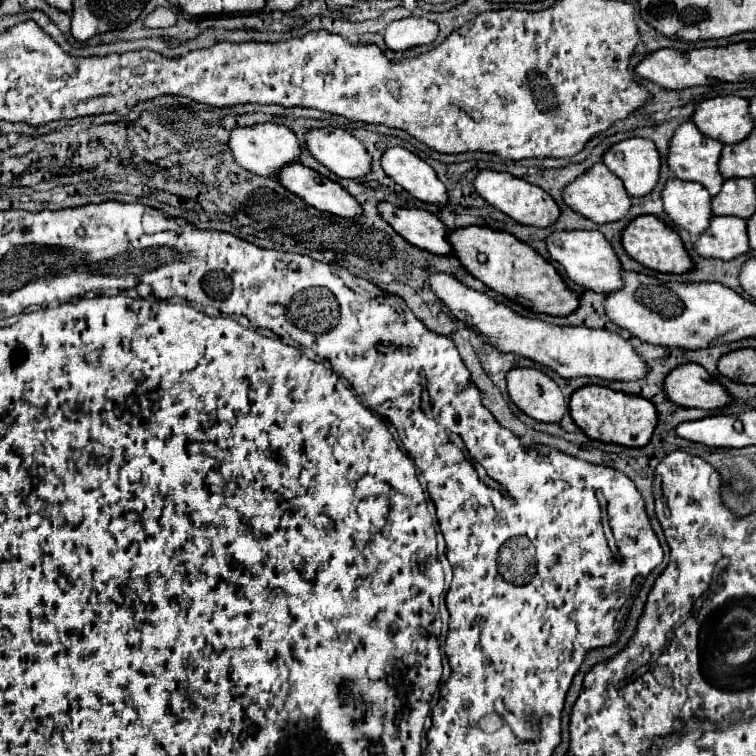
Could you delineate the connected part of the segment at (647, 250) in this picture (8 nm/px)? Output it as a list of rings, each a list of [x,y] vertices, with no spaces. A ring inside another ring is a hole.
[[[638,216],[634,222],[630,222],[628,228],[622,232],[622,244],[636,262],[644,264],[650,270],[664,272],[664,274],[684,274],[694,268],[694,262],[686,252],[678,232],[656,216]]]

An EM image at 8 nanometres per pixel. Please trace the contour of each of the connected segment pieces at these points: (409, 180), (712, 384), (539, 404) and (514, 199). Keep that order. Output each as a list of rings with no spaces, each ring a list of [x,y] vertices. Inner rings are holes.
[[[388,148],[382,156],[382,168],[396,184],[400,184],[414,198],[438,206],[450,204],[448,190],[438,180],[434,168],[406,148]]]
[[[682,364],[674,368],[666,376],[664,390],[674,404],[686,408],[718,410],[734,400],[730,392],[700,364]]]
[[[512,368],[508,392],[514,404],[538,422],[560,422],[566,414],[566,400],[558,384],[538,368]]]
[[[482,170],[476,180],[474,180],[474,188],[476,192],[490,204],[496,206],[498,210],[502,210],[504,214],[512,216],[516,222],[520,224],[528,224],[528,226],[538,226],[538,228],[548,228],[554,222],[558,222],[560,218],[560,206],[552,200],[552,196],[544,190],[540,190],[540,186],[534,186],[522,178],[516,178],[508,172],[492,172],[492,170]]]

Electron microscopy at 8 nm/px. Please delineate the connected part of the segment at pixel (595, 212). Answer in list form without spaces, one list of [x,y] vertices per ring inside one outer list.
[[[602,162],[594,164],[592,170],[582,174],[578,180],[574,180],[570,186],[564,188],[564,202],[578,214],[594,220],[596,224],[606,224],[606,222],[616,222],[628,216],[632,208],[632,200],[628,192],[624,192],[624,186],[620,178],[616,178]]]

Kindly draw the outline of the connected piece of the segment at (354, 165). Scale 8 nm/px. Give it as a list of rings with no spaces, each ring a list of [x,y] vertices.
[[[308,130],[306,142],[312,156],[340,178],[360,178],[372,170],[372,156],[348,130]]]

